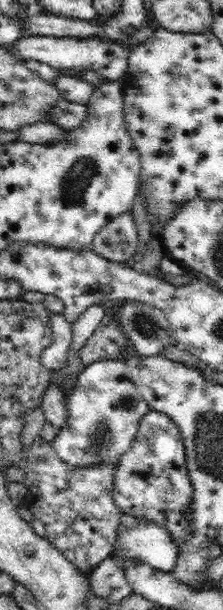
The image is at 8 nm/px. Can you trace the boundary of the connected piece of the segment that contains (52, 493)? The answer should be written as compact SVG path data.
M40 436L26 453L28 465L24 483L27 494L24 503L34 517L44 523L45 537L83 574L91 573L113 555L118 537L122 512L113 500L116 467L107 463L99 467L68 468L51 443Z

